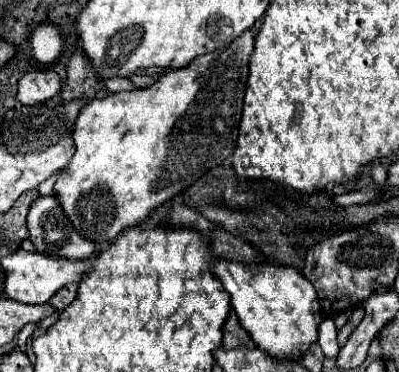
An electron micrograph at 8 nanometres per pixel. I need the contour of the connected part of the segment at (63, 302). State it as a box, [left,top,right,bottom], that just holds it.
[49,283,77,311]

